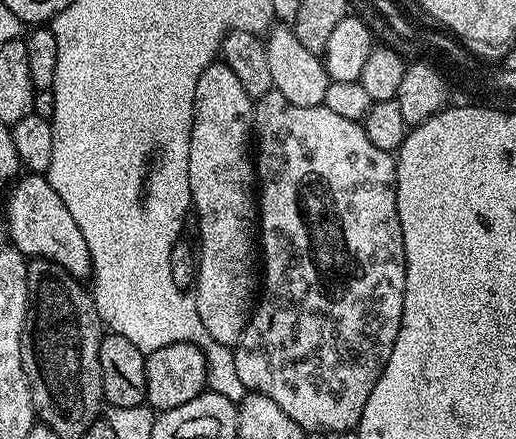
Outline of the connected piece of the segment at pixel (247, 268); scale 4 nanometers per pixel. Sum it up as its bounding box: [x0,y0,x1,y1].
[190,61,258,348]

